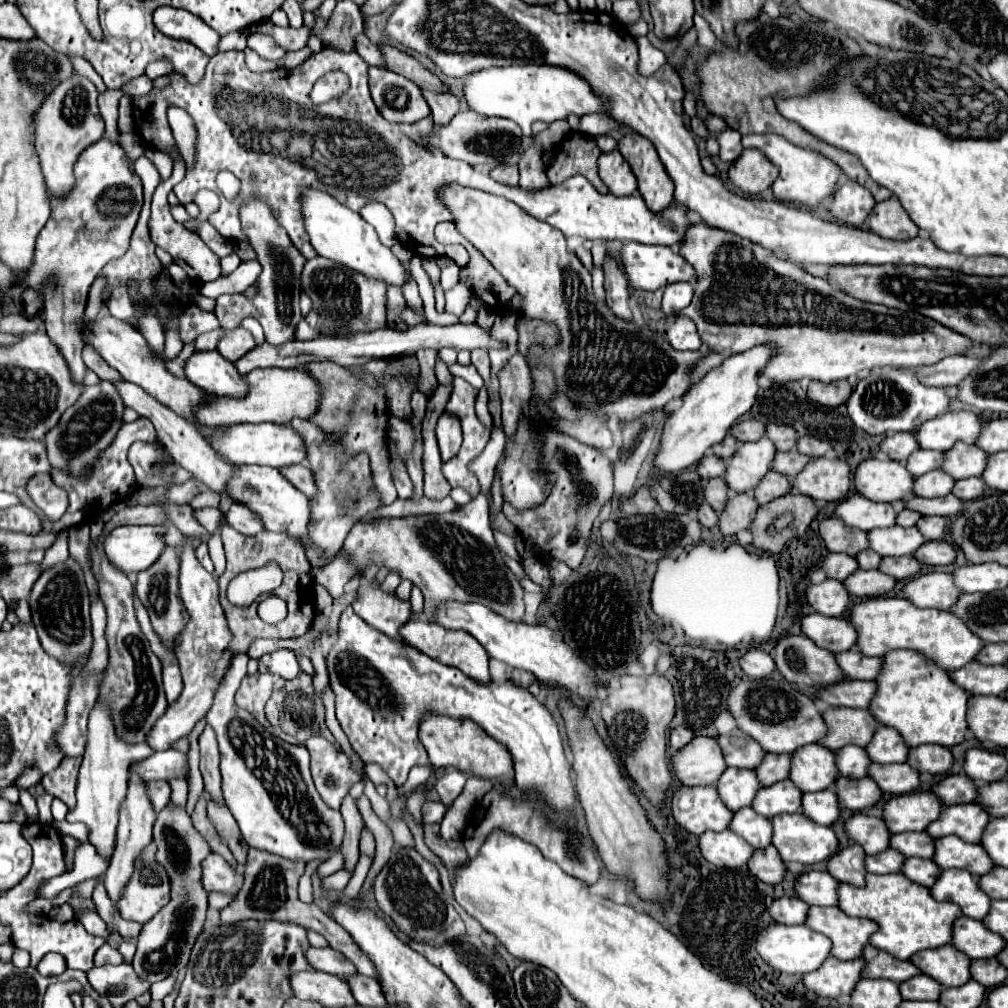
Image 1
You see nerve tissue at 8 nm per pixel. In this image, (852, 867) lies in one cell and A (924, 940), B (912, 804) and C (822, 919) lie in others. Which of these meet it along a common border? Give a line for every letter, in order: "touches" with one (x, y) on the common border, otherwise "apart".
A: touches (852, 884)
B: apart
C: apart

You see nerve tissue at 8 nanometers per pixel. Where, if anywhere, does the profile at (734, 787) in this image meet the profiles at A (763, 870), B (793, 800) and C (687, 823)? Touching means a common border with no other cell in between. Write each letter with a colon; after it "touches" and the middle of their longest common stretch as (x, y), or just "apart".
A: apart
B: touches (754, 794)
C: touches (722, 800)

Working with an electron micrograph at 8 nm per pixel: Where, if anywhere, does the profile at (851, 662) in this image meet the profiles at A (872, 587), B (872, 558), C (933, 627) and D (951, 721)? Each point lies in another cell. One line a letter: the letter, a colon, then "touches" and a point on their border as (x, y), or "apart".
A: apart
B: apart
C: touches (866, 654)
D: touches (879, 669)

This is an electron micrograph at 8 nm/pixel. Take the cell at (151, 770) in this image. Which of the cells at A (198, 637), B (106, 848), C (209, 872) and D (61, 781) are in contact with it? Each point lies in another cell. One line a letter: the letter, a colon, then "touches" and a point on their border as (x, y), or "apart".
A: touches (163, 750)
B: touches (141, 759)
C: apart
D: apart

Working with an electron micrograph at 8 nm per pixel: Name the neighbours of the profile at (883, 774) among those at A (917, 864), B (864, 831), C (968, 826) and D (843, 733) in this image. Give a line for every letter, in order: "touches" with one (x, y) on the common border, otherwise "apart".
A: apart
B: apart
C: apart
D: apart

